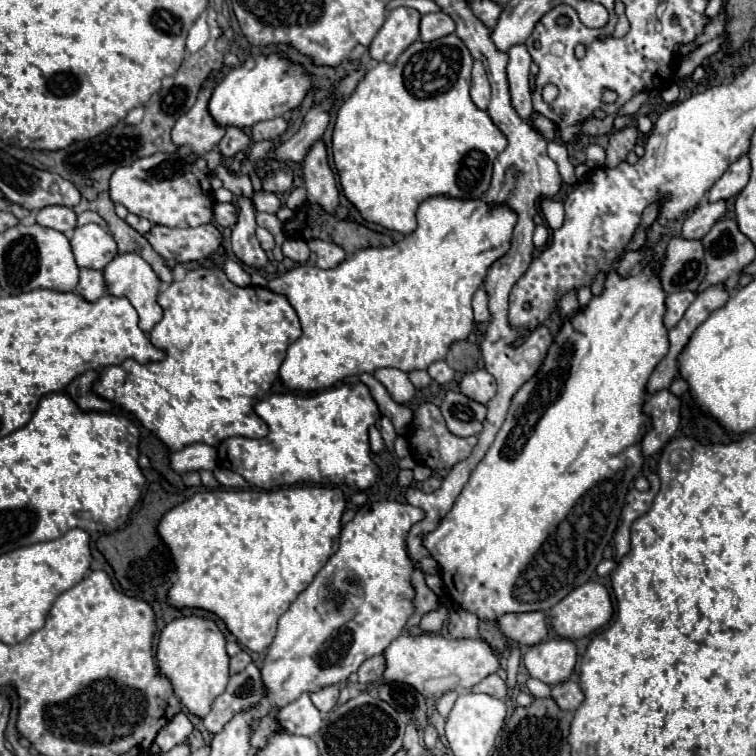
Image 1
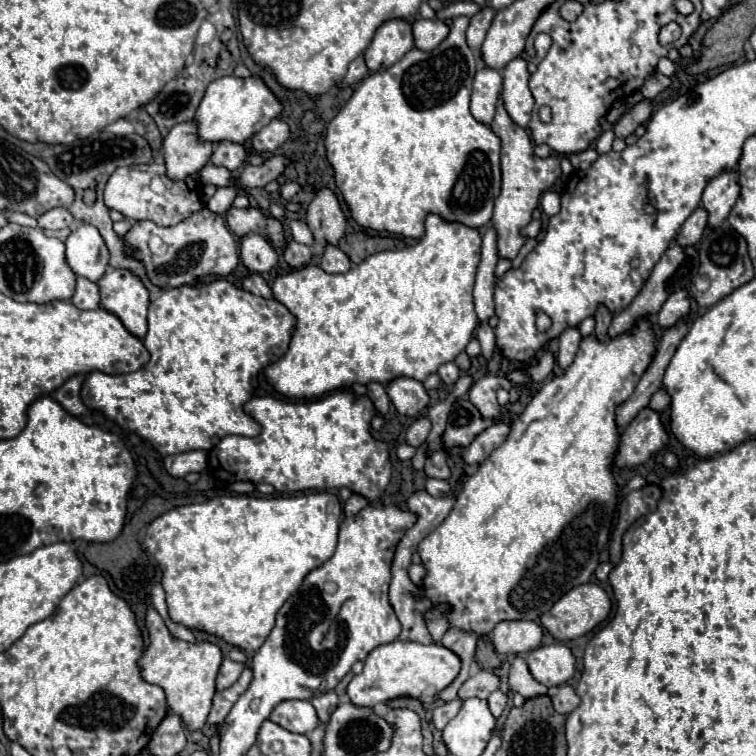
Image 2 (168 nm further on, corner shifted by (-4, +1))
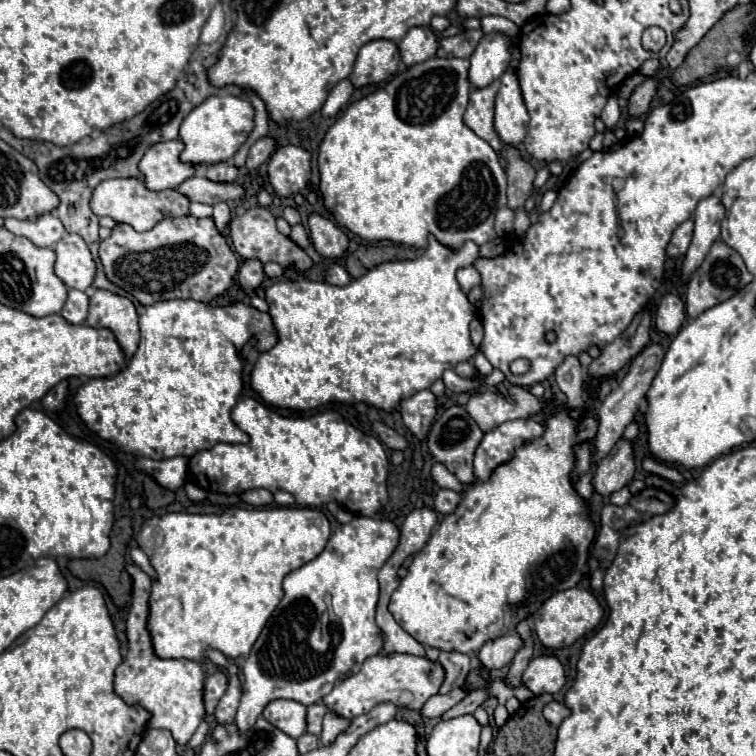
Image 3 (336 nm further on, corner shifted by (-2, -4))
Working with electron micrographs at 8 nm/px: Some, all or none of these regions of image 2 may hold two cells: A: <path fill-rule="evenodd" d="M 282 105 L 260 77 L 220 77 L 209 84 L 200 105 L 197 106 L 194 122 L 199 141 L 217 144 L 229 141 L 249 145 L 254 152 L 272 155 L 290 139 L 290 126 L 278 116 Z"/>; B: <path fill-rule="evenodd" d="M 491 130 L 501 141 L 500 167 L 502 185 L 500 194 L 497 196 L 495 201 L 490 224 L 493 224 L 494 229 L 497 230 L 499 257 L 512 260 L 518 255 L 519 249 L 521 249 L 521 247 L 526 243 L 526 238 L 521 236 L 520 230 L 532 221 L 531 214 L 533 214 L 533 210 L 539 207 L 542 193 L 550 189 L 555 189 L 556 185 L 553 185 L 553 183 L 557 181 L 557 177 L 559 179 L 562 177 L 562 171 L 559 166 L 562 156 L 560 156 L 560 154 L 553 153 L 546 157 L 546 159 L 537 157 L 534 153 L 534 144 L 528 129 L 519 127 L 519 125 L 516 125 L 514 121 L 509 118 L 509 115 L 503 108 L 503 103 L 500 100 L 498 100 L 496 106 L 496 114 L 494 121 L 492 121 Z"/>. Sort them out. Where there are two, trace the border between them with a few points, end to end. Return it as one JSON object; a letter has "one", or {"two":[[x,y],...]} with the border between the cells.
{"A":{"two":[[277,118],[265,124],[249,142]]},"B":"one"}

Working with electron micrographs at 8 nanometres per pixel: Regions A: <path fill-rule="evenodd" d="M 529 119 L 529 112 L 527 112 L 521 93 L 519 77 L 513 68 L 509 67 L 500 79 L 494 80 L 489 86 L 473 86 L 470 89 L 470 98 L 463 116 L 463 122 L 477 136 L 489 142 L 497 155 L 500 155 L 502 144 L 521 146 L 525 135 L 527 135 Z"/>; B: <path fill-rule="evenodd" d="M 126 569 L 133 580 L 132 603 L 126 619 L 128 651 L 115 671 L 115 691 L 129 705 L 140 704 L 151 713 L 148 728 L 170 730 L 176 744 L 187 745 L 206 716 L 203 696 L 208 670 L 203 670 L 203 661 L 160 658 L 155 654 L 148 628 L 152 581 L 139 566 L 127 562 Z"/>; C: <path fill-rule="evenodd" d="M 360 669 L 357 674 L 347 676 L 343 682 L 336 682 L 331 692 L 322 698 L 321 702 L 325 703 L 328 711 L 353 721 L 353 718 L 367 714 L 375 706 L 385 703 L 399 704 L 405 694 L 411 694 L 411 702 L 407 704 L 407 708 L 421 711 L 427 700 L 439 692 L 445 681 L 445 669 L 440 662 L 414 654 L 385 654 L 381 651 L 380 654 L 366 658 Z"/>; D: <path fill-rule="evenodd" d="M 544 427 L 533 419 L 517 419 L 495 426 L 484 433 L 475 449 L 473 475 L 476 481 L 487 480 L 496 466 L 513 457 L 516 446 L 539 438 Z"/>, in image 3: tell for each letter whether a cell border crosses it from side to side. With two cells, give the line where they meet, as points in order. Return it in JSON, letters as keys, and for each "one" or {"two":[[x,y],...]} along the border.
{"A":{"two":[[500,79],[500,86],[494,99],[493,124],[494,130],[502,143]]},"B":"one","C":"one","D":"one"}

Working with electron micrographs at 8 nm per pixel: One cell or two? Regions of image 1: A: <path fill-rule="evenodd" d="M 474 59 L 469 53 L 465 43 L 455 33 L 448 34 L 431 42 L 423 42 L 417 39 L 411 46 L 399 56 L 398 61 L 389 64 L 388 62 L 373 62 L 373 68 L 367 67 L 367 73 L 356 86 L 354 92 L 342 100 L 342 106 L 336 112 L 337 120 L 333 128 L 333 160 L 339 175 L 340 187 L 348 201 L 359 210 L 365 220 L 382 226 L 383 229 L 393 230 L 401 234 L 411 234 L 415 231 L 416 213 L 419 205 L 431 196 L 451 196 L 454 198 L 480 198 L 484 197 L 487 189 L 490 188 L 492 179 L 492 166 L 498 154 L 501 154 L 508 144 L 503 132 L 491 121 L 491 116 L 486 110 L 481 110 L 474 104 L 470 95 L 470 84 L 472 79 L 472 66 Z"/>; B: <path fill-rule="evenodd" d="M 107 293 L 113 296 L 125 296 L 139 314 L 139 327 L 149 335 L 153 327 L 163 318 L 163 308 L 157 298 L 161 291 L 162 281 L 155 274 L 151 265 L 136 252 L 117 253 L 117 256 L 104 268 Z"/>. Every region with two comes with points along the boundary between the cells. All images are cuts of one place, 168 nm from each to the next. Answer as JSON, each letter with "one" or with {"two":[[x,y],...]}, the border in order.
{"A":"one","B":"one"}

